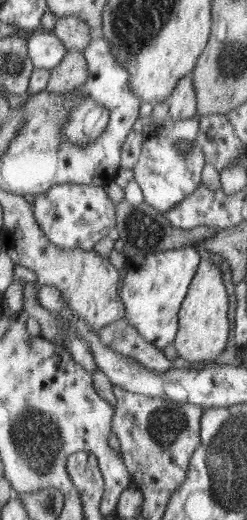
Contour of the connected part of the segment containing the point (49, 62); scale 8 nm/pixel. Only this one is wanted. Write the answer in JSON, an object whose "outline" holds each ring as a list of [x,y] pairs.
{"outline":[[[53,31],[34,32],[27,39],[27,51],[34,68],[54,69],[68,52]]]}

